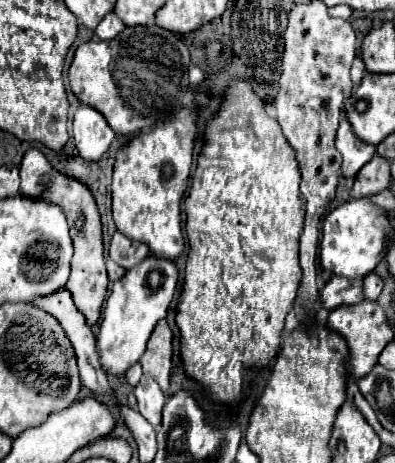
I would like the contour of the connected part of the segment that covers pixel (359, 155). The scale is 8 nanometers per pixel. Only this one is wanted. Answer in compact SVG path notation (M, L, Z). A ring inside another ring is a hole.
M342 115L342 121L340 121L340 127L338 127L338 137L336 137L336 145L338 145L338 151L342 153L344 157L344 163L342 163L342 175L344 179L350 183L354 181L356 173L374 157L376 153L376 147L370 145L370 143L364 143L360 141L354 131L350 129L350 123L346 121L346 117Z

